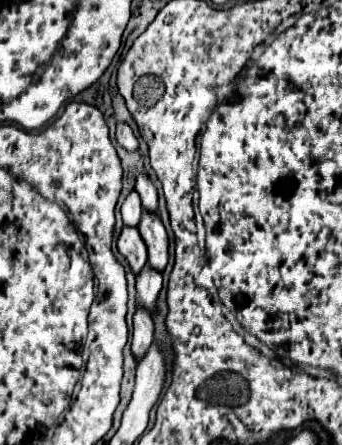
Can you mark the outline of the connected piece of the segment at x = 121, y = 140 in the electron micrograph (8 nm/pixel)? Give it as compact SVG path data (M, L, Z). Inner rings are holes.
M117 122L115 140L117 140L117 144L119 144L119 146L123 146L123 148L125 148L125 150L129 150L129 152L137 150L137 138L135 138L133 130L131 130L127 124L123 124L123 122Z

